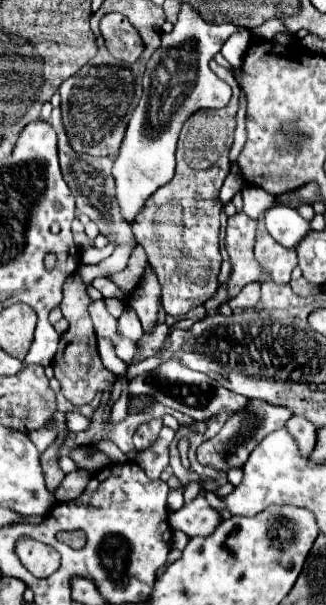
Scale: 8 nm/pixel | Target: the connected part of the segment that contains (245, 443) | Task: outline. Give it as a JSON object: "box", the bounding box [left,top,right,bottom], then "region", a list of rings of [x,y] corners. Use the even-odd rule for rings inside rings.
{"box":[197,399,293,471],"region":[[[249,399],[249,403],[253,403],[253,407],[249,407],[249,411],[237,411],[237,415],[231,415],[227,419],[227,423],[223,425],[223,429],[209,441],[205,441],[199,451],[197,451],[197,459],[201,465],[209,465],[217,471],[229,471],[235,467],[243,467],[245,461],[249,459],[251,451],[257,447],[257,443],[261,443],[261,439],[265,439],[265,435],[283,429],[287,419],[293,417],[293,411],[287,407],[275,407],[269,405],[267,401],[259,401],[259,399]]]}

